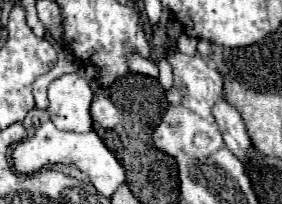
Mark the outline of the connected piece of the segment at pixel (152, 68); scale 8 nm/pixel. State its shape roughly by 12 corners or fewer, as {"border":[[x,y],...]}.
{"border":[[136,50],[126,54],[128,70],[158,76],[158,66]]}

